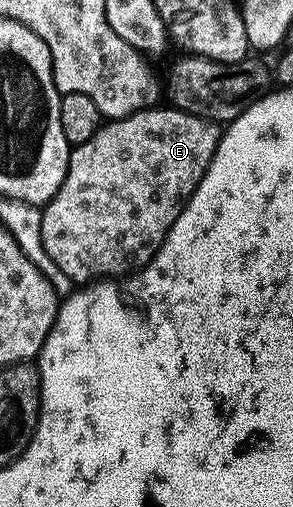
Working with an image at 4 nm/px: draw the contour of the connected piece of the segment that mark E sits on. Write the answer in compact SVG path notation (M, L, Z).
M145 107L129 117L109 120L101 124L98 132L86 139L86 143L75 146L68 154L66 179L62 179L62 187L58 187L47 205L43 206L42 247L63 275L77 286L87 286L97 279L123 278L147 267L174 227L178 215L182 215L188 206L198 183L202 183L216 153L222 132L217 122L196 117L193 113L183 113L175 107L152 108Z

